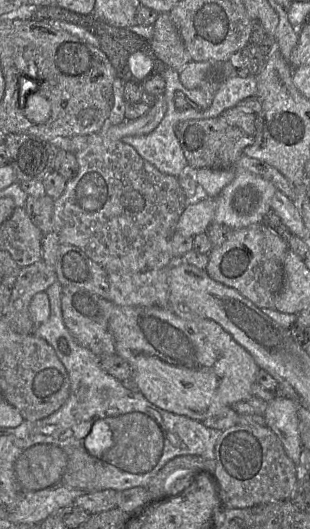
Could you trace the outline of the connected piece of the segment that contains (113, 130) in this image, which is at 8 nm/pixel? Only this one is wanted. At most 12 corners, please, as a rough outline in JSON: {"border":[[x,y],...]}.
{"border":[[164,95],[136,120],[107,125],[112,140],[151,133],[167,109]]}

